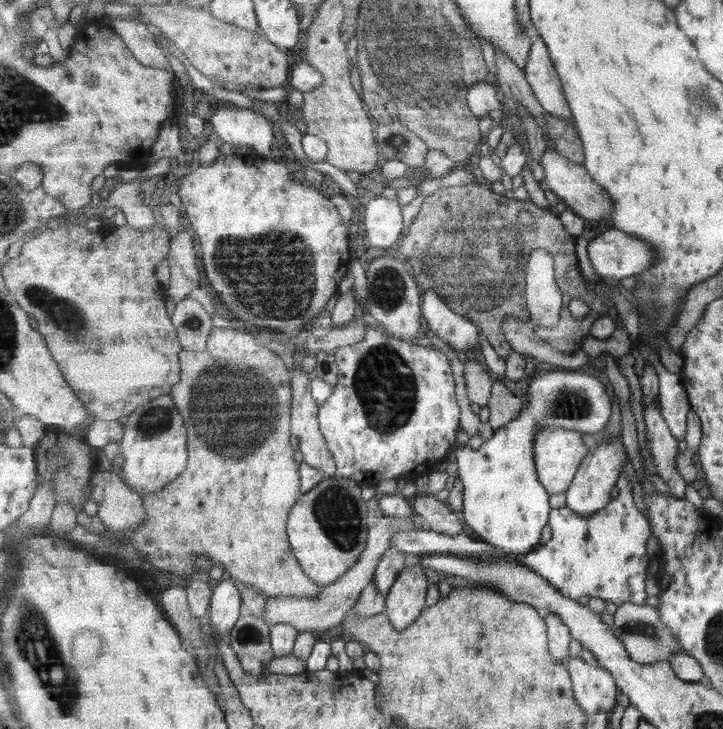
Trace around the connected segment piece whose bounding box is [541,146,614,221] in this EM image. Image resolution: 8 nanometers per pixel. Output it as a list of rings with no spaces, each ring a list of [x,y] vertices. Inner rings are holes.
[[[548,146],[543,155],[541,166],[545,172],[546,188],[550,188],[562,202],[585,220],[609,220],[614,214],[612,196],[590,175],[585,165],[577,164],[558,152],[555,147]]]

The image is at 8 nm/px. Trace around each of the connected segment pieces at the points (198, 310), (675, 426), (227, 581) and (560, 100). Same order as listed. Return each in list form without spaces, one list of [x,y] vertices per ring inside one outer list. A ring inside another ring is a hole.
[[[187,297],[185,300],[175,304],[172,321],[175,329],[178,330],[179,341],[182,348],[198,354],[207,350],[208,341],[213,330],[212,315],[205,312],[205,308],[197,302]]]
[[[665,366],[660,367],[660,395],[658,401],[662,415],[667,421],[667,428],[673,438],[683,440],[685,434],[685,418],[690,410],[681,376],[667,372]]]
[[[228,576],[223,577],[214,588],[211,600],[211,622],[219,637],[229,636],[245,612],[241,597],[242,592]]]
[[[541,36],[532,41],[530,60],[524,73],[535,96],[549,114],[557,119],[574,121],[558,69],[555,68],[550,49]]]

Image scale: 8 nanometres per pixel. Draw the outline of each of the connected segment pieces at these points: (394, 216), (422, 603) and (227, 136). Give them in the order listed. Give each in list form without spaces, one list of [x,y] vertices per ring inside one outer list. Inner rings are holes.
[[[378,194],[365,207],[361,225],[369,236],[371,246],[377,246],[379,252],[395,250],[408,230],[403,224],[402,204]]]
[[[417,561],[409,564],[397,577],[386,596],[386,612],[396,629],[409,628],[426,610],[429,580]]]
[[[225,108],[214,113],[210,122],[220,141],[233,146],[254,147],[257,155],[276,156],[273,124],[255,108]]]

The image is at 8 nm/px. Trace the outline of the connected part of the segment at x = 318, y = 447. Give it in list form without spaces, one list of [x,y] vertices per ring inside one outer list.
[[[301,367],[292,369],[292,434],[304,463],[313,469],[322,470],[330,477],[337,476],[338,466],[327,448],[326,436],[320,429],[320,406],[311,394],[311,378],[307,374],[301,371]]]

